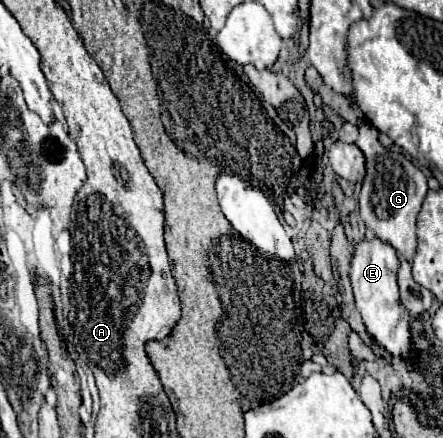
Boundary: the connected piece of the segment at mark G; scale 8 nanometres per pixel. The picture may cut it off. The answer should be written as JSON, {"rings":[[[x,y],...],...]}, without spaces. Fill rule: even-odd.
{"rings":[[[359,123],[359,139],[355,145],[365,153],[367,175],[359,193],[359,213],[365,225],[385,243],[393,245],[401,259],[413,261],[417,253],[417,215],[427,197],[427,177],[403,153],[385,149],[377,139],[377,129]]]}

